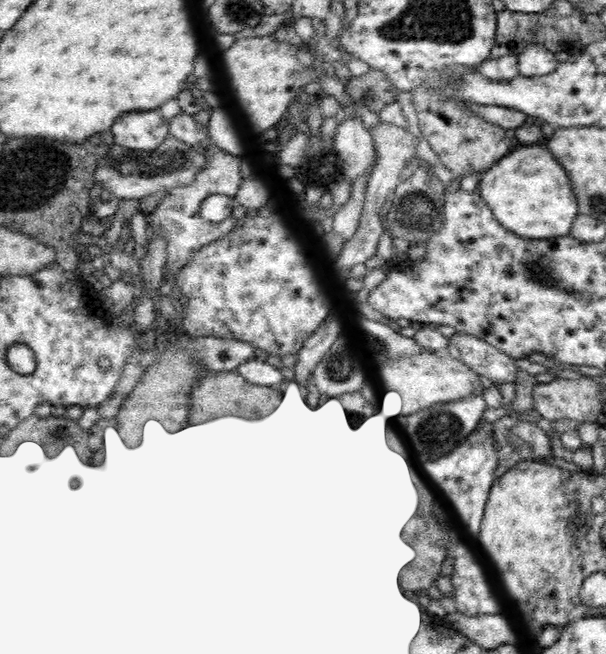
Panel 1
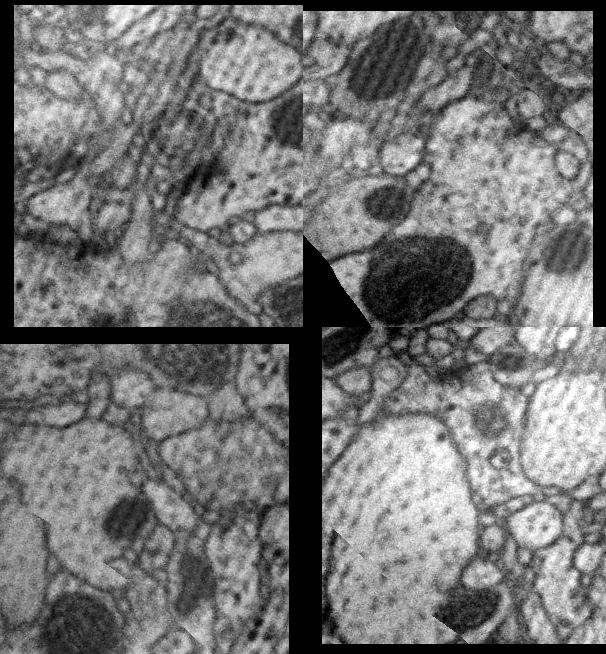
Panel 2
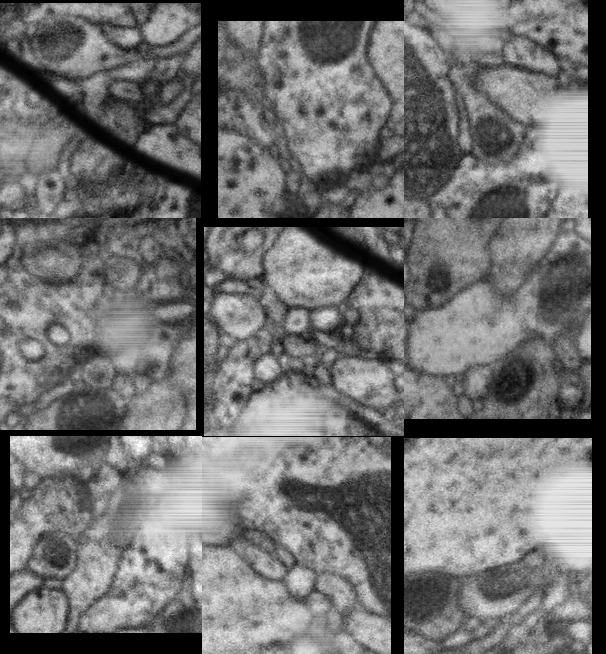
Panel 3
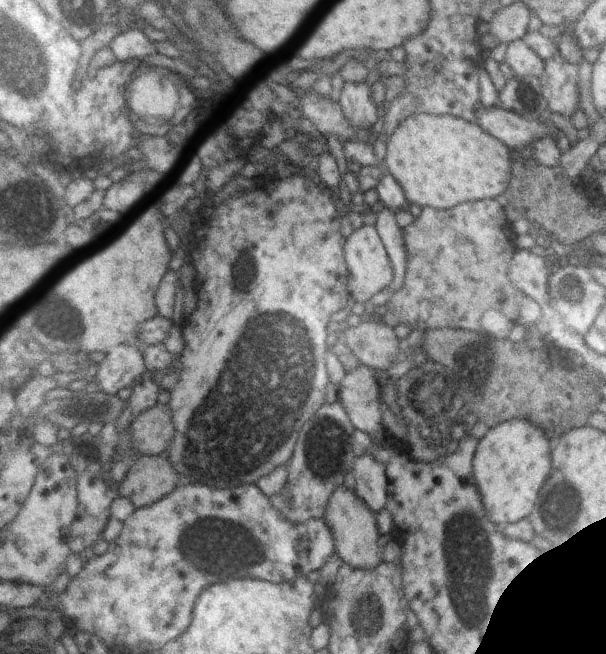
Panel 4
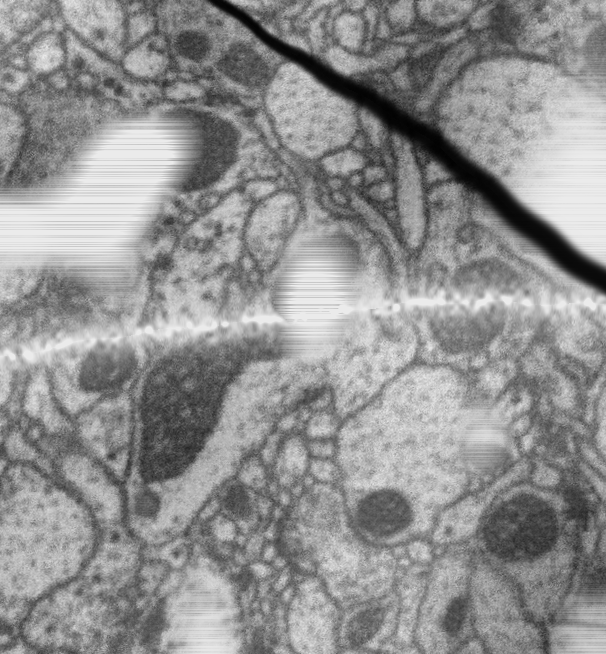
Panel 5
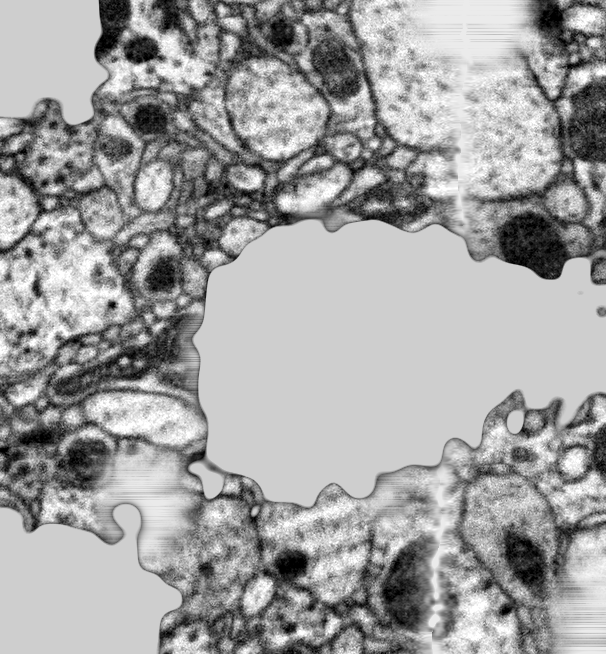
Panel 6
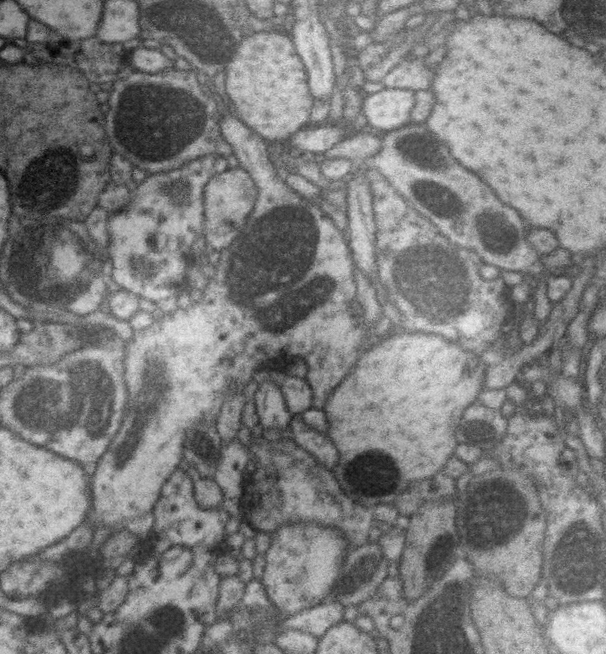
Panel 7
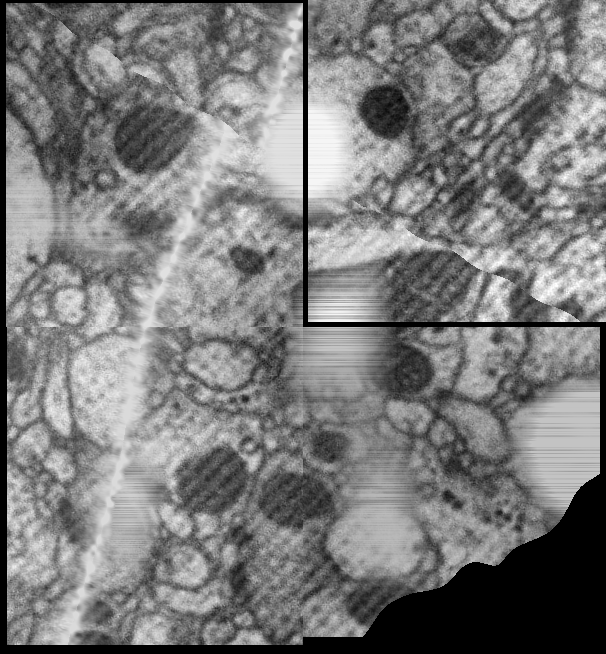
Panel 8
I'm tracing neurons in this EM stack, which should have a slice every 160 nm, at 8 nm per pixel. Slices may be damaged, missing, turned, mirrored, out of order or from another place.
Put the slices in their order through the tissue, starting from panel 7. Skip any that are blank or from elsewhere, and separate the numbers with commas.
7, 5, 8, 4, 3, 2, 1, 6

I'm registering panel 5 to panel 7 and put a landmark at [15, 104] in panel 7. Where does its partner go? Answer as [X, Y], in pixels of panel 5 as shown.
[55, 139]

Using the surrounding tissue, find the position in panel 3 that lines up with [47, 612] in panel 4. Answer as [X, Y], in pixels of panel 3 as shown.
[296, 202]

